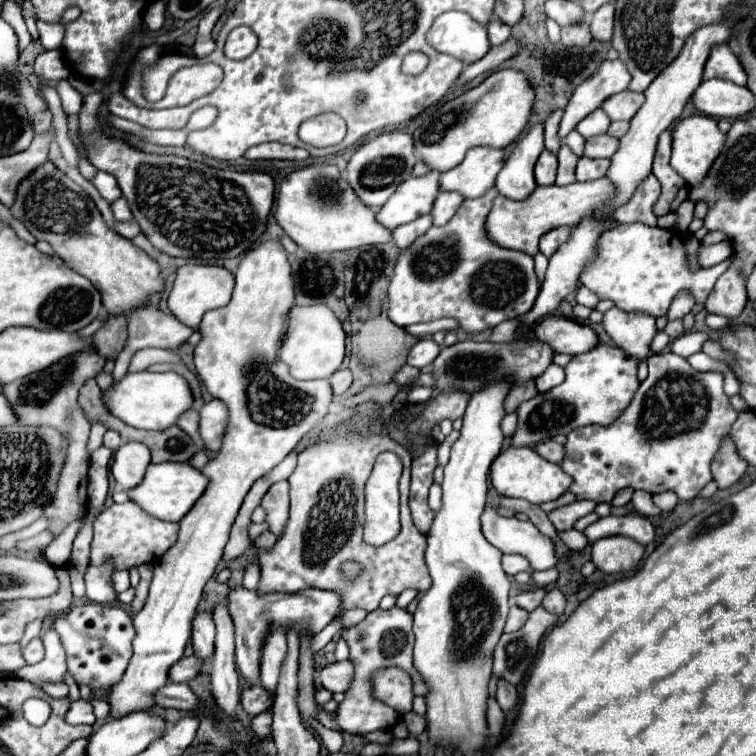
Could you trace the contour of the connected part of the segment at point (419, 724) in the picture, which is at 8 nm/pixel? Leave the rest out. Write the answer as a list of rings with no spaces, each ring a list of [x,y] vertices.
[[[405,715],[405,725],[409,731],[409,737],[419,737],[425,731],[425,719],[419,715]]]

